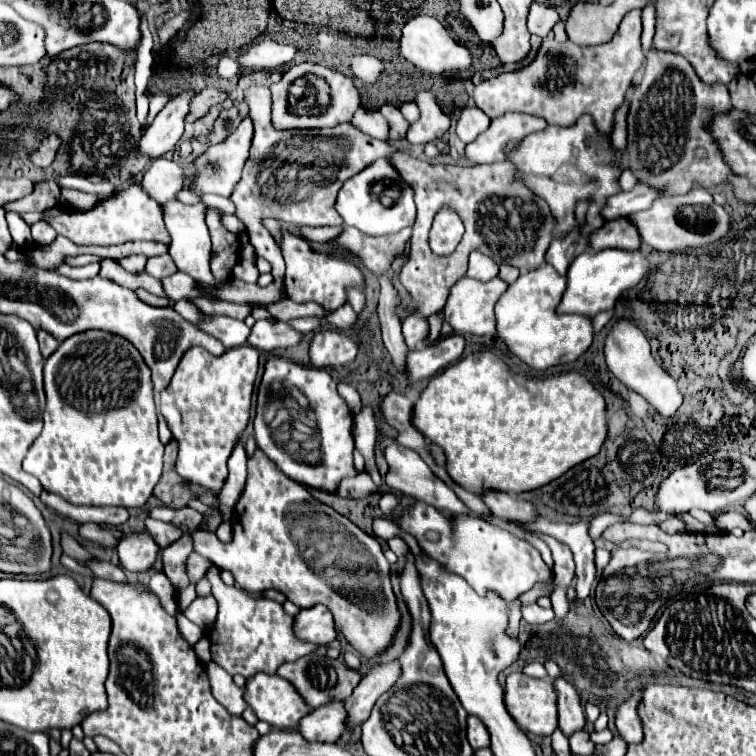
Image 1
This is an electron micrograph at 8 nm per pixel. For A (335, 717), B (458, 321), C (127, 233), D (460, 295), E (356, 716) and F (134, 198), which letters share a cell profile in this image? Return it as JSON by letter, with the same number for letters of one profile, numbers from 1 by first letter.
{"A":1,"B":2,"C":3,"D":2,"E":4,"F":3}

